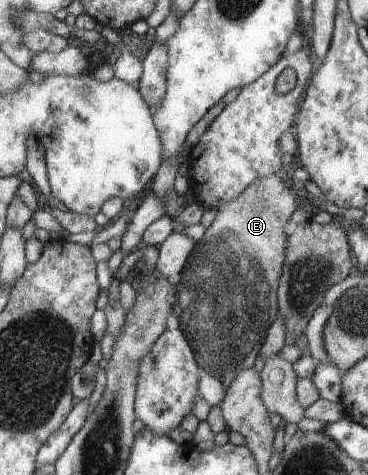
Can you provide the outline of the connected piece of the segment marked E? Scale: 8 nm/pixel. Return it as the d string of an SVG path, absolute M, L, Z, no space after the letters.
M277 175L258 178L239 198L217 211L214 222L206 228L204 235L188 254L183 270L165 279L170 287L174 287L175 315L201 372L217 378L226 390L239 374L253 368L266 330L278 317L277 291L288 246L288 235L283 228L298 208L296 194L297 191L287 187Z

